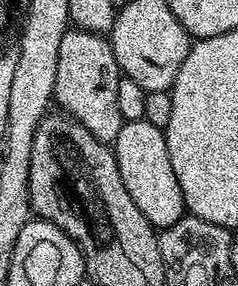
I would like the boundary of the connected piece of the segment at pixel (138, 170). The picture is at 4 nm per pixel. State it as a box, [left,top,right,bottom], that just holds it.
[114,120,186,230]

